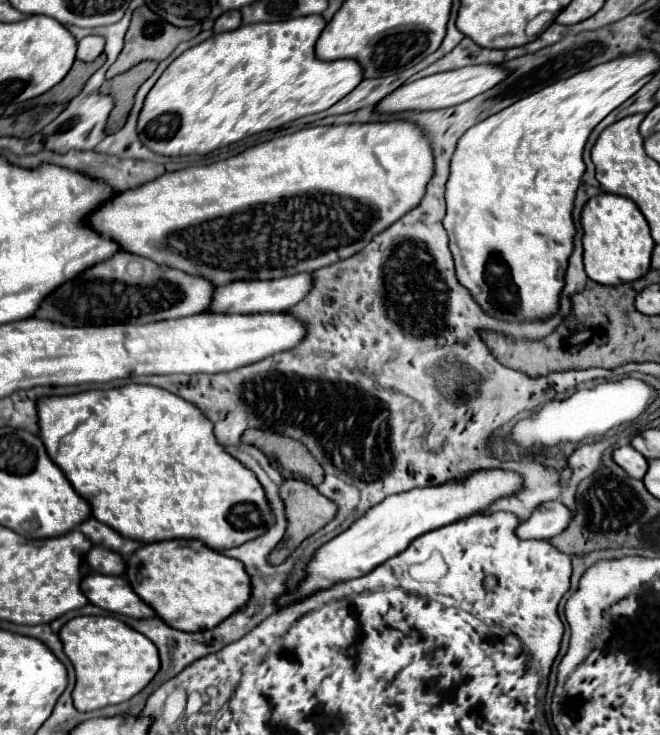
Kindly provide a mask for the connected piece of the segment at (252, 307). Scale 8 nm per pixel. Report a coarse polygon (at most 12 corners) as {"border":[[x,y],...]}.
{"border":[[311,272],[217,286],[211,312],[283,312],[313,288]]}

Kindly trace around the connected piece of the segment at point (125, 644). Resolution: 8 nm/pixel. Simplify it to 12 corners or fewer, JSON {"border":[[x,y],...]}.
{"border":[[113,616],[59,638],[79,712],[127,702],[159,672],[155,644]]}

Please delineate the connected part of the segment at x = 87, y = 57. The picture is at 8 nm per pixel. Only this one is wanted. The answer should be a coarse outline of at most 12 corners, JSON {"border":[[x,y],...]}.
{"border":[[87,36],[77,58],[93,62],[105,48],[103,36]]}

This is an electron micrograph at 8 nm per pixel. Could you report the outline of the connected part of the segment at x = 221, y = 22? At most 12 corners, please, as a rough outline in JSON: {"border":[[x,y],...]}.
{"border":[[239,10],[223,12],[215,20],[215,34],[241,26]]}

